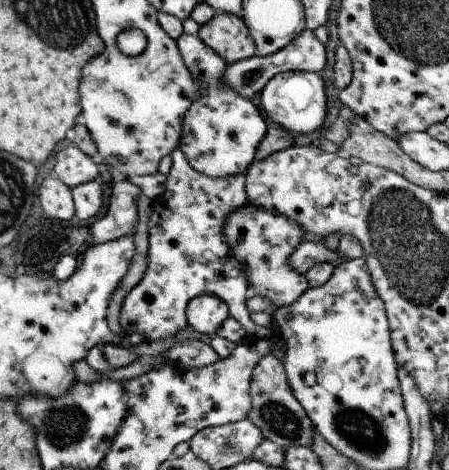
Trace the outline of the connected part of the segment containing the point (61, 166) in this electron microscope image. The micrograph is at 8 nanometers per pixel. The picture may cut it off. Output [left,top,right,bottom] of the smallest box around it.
[54,144,98,189]

